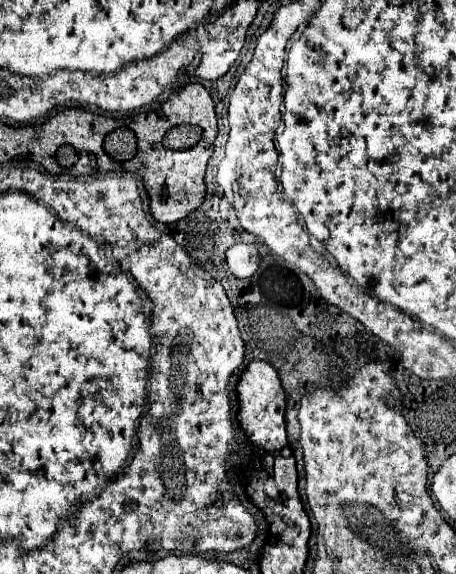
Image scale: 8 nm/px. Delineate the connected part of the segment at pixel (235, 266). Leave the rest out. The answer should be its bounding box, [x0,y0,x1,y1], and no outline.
[226,244,262,278]

